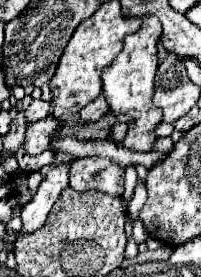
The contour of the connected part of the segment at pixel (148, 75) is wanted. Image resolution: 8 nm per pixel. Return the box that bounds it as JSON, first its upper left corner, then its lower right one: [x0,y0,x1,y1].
[102,16,162,152]

